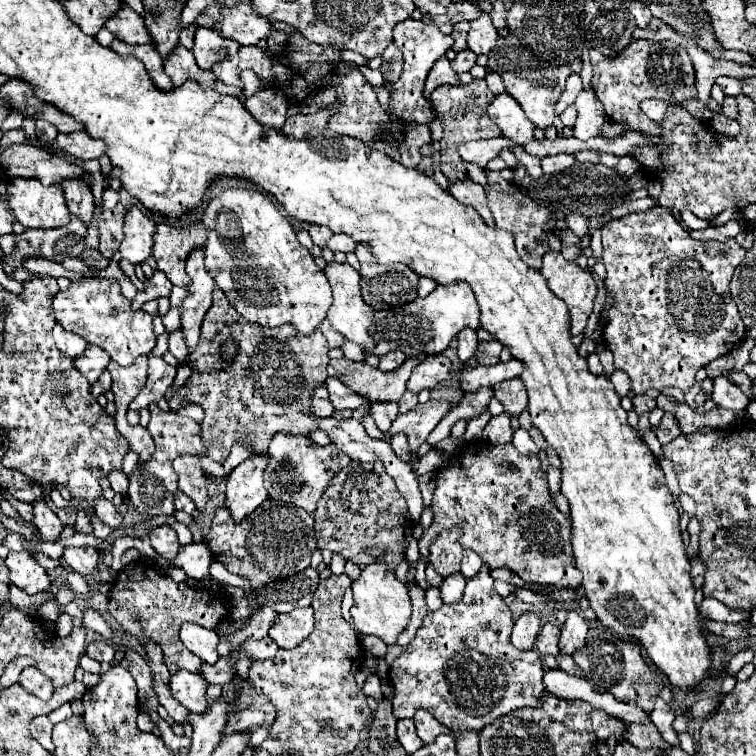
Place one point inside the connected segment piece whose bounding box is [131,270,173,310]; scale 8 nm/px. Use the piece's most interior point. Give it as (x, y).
(158, 286)

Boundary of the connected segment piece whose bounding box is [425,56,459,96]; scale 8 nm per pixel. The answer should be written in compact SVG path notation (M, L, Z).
M441 56L435 62L435 68L431 68L431 72L427 76L427 82L425 82L425 96L429 96L433 92L433 88L437 88L441 84L459 84L459 78L453 72L447 56Z

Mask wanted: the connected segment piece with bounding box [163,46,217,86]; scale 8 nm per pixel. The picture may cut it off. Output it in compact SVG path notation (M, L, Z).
M177 46L171 54L167 54L163 58L163 66L165 66L165 72L169 74L169 78L173 80L175 86L185 84L187 80L195 80L203 86L213 86L213 82L217 80L211 70L201 70L195 64L193 52L183 48L183 46Z

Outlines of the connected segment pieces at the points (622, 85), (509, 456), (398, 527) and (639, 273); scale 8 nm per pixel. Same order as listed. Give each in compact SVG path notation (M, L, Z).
M637 38L615 58L591 52L591 64L593 64L591 88L603 102L609 120L625 126L627 130L639 130L645 134L661 136L661 126L649 120L639 108L639 104L645 98L661 98L667 104L681 104L697 98L693 62L687 50L671 40L653 42L647 38Z
M485 442L467 444L461 448L445 466L435 472L437 488L433 494L433 524L419 538L421 556L427 560L431 540L443 530L451 526L459 526L463 530L461 546L471 548L481 556L481 560L491 568L509 568L519 578L531 584L547 584L555 588L579 588L581 572L575 568L573 550L571 550L571 520L557 510L557 506L549 498L547 474L539 468L537 456L521 456L513 444L491 446Z
M351 460L345 468L341 468L317 502L313 518L317 548L329 548L341 554L345 560L355 562L359 568L383 560L395 570L397 564L405 560L405 550L413 538L413 524L411 516L407 516L403 494L397 490L393 478L385 472L381 460Z
M655 206L649 212L635 212L635 214L627 214L623 218L611 220L607 222L603 228L603 264L607 268L607 278L605 278L605 288L607 294L613 298L611 308L607 310L607 326L605 326L605 344L607 348L613 352L615 356L615 368L629 374L631 382L633 382L633 394L645 394L647 390L663 390L663 388L679 388L683 394L695 384L695 374L699 368L703 368L705 364L709 364L711 360L727 354L735 344L737 344L737 334L745 334L745 326L743 320L735 308L735 302L731 300L731 296L727 296L727 288L733 276L733 270L743 262L745 258L745 248L737 244L735 238L729 238L725 242L717 242L717 240L695 240L691 238L681 226L679 222L673 218L669 208L663 206Z

